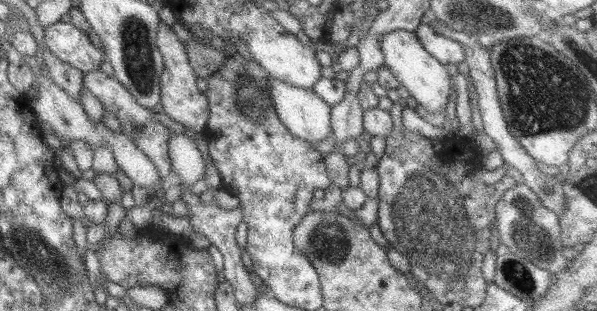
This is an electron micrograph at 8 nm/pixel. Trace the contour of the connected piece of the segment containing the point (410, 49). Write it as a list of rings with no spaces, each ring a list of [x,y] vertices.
[[[399,29],[381,34],[378,52],[382,56],[382,64],[391,72],[395,80],[407,90],[417,106],[422,106],[429,115],[440,113],[446,108],[446,100],[451,94],[451,76],[446,71],[446,65],[433,58],[421,46],[413,31]]]

